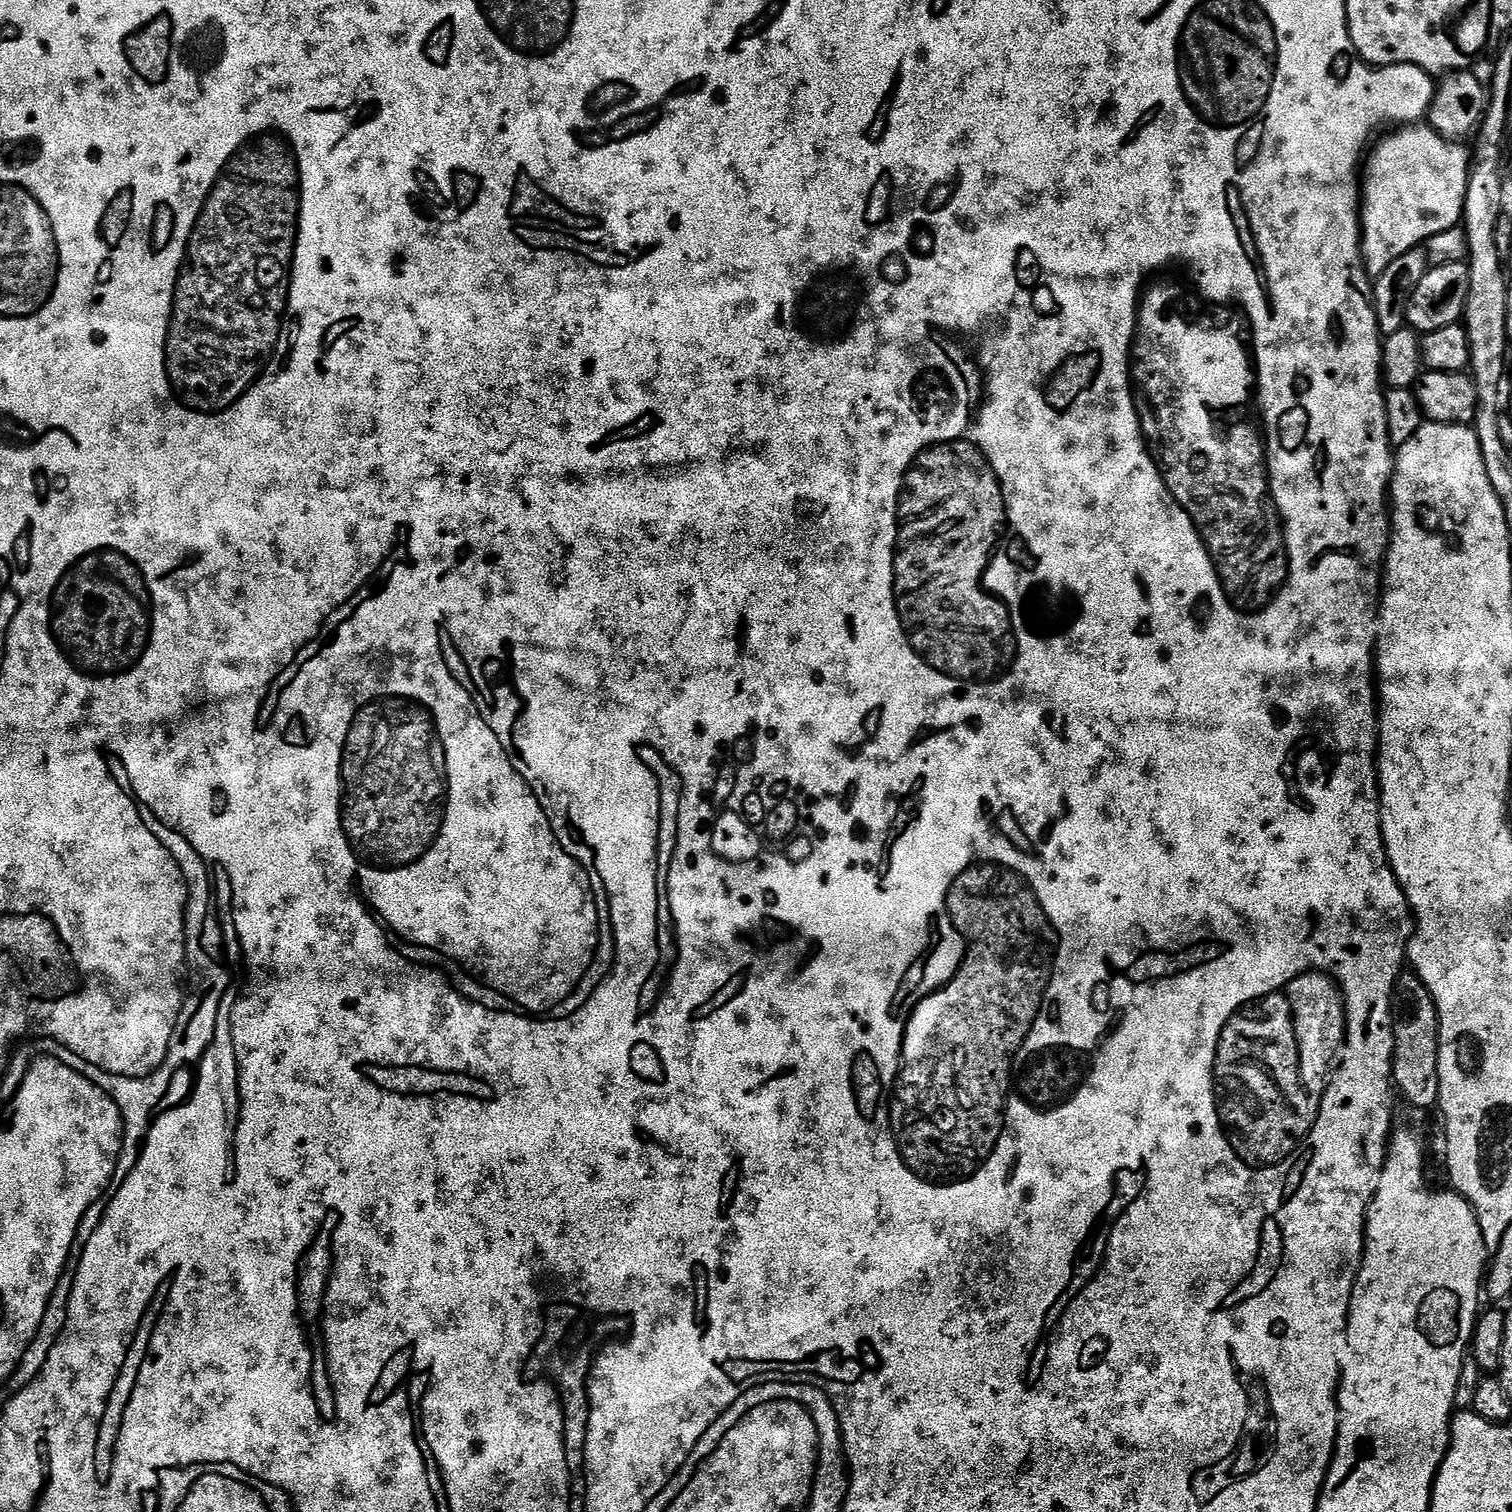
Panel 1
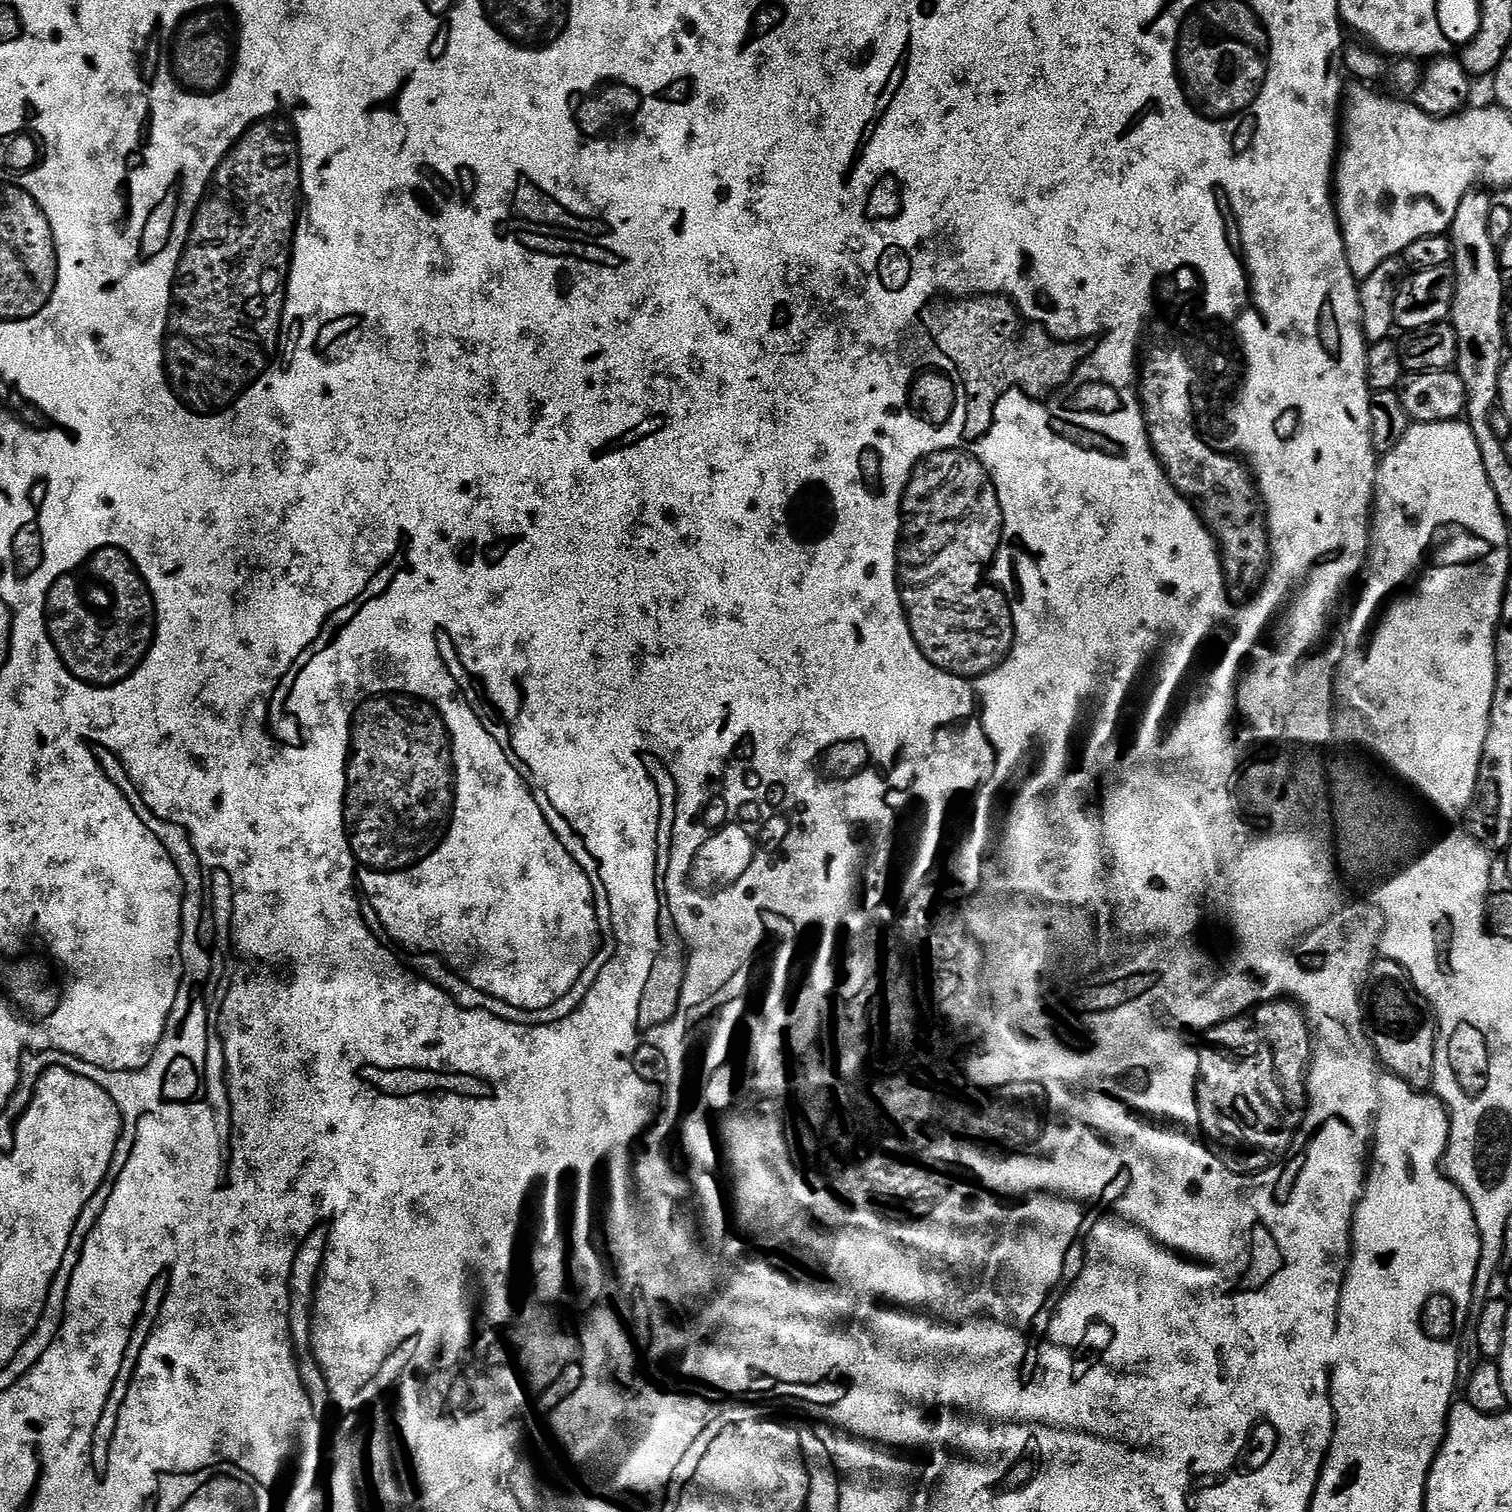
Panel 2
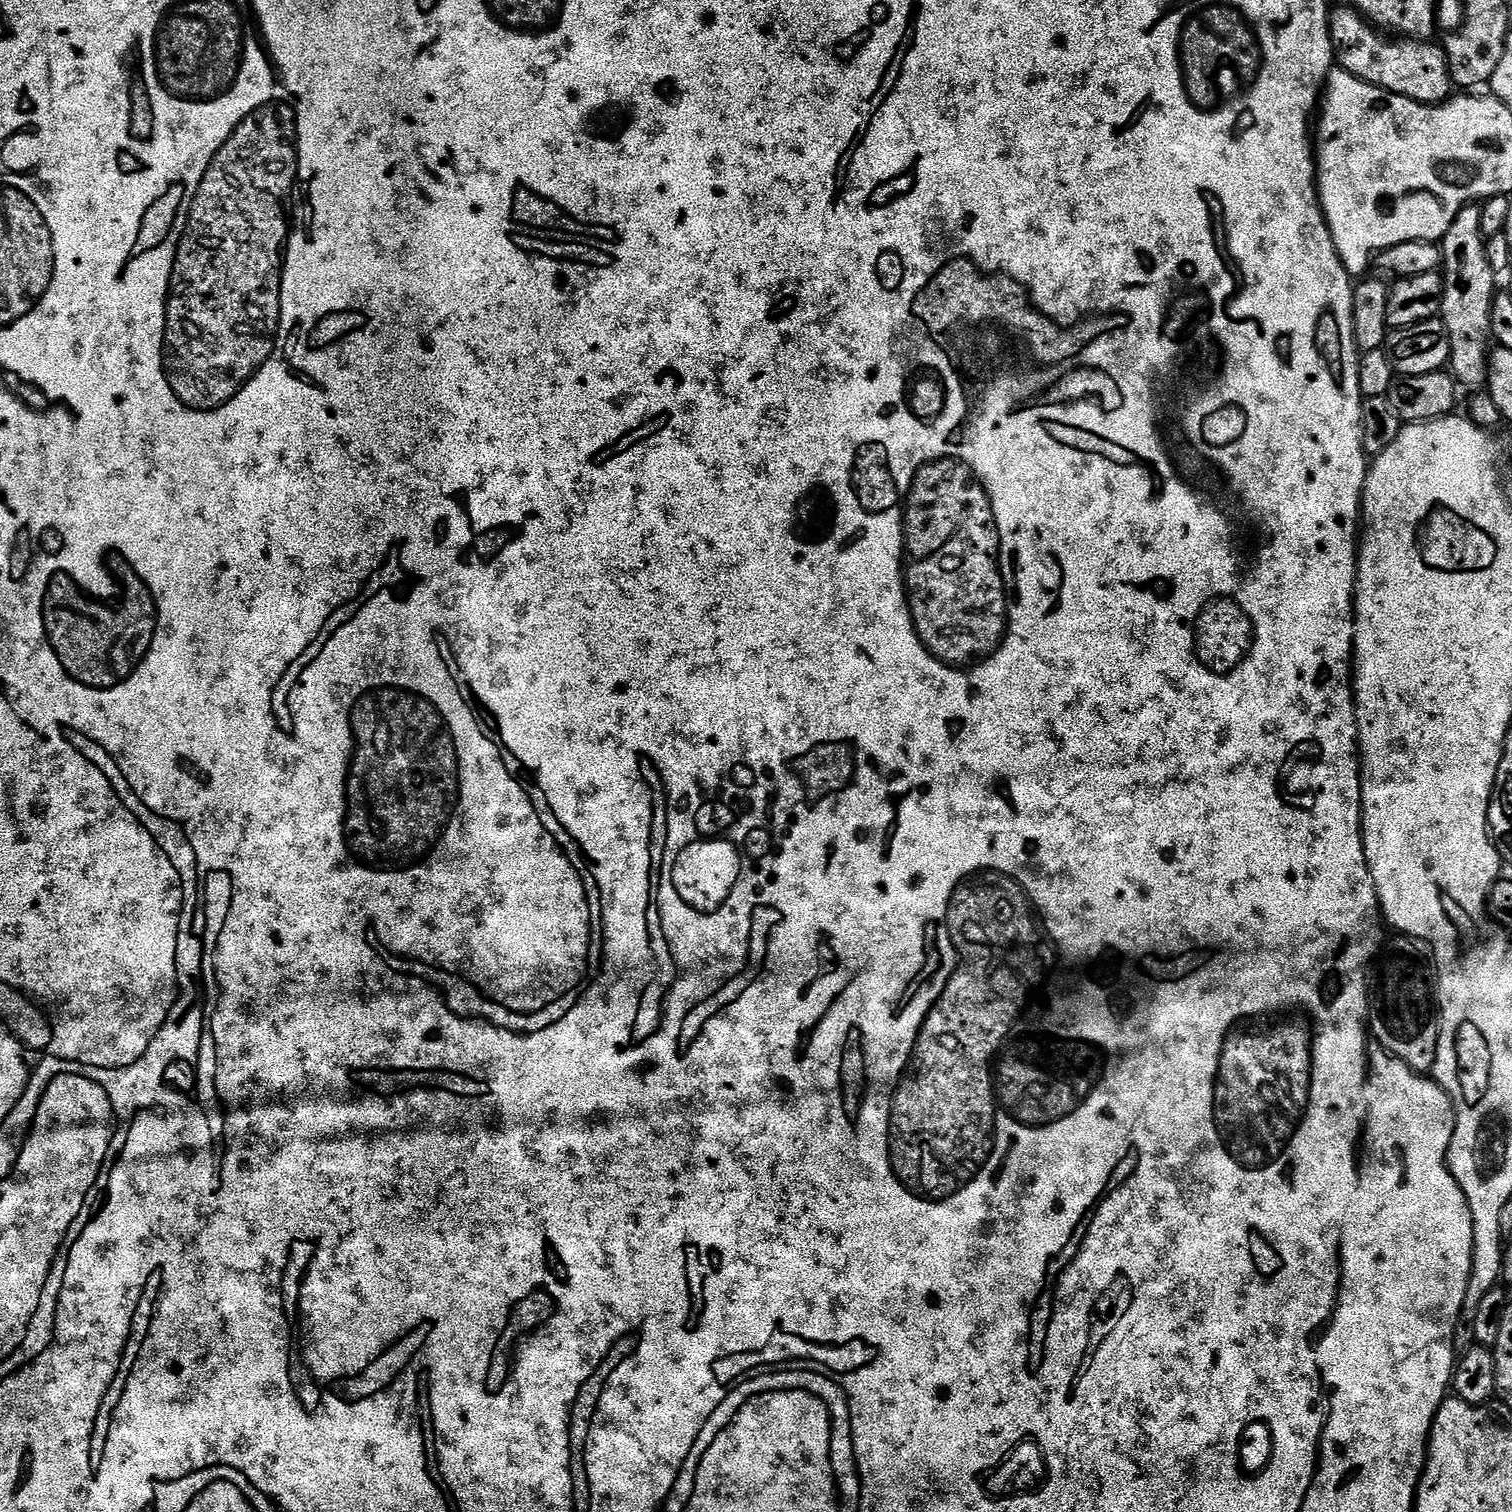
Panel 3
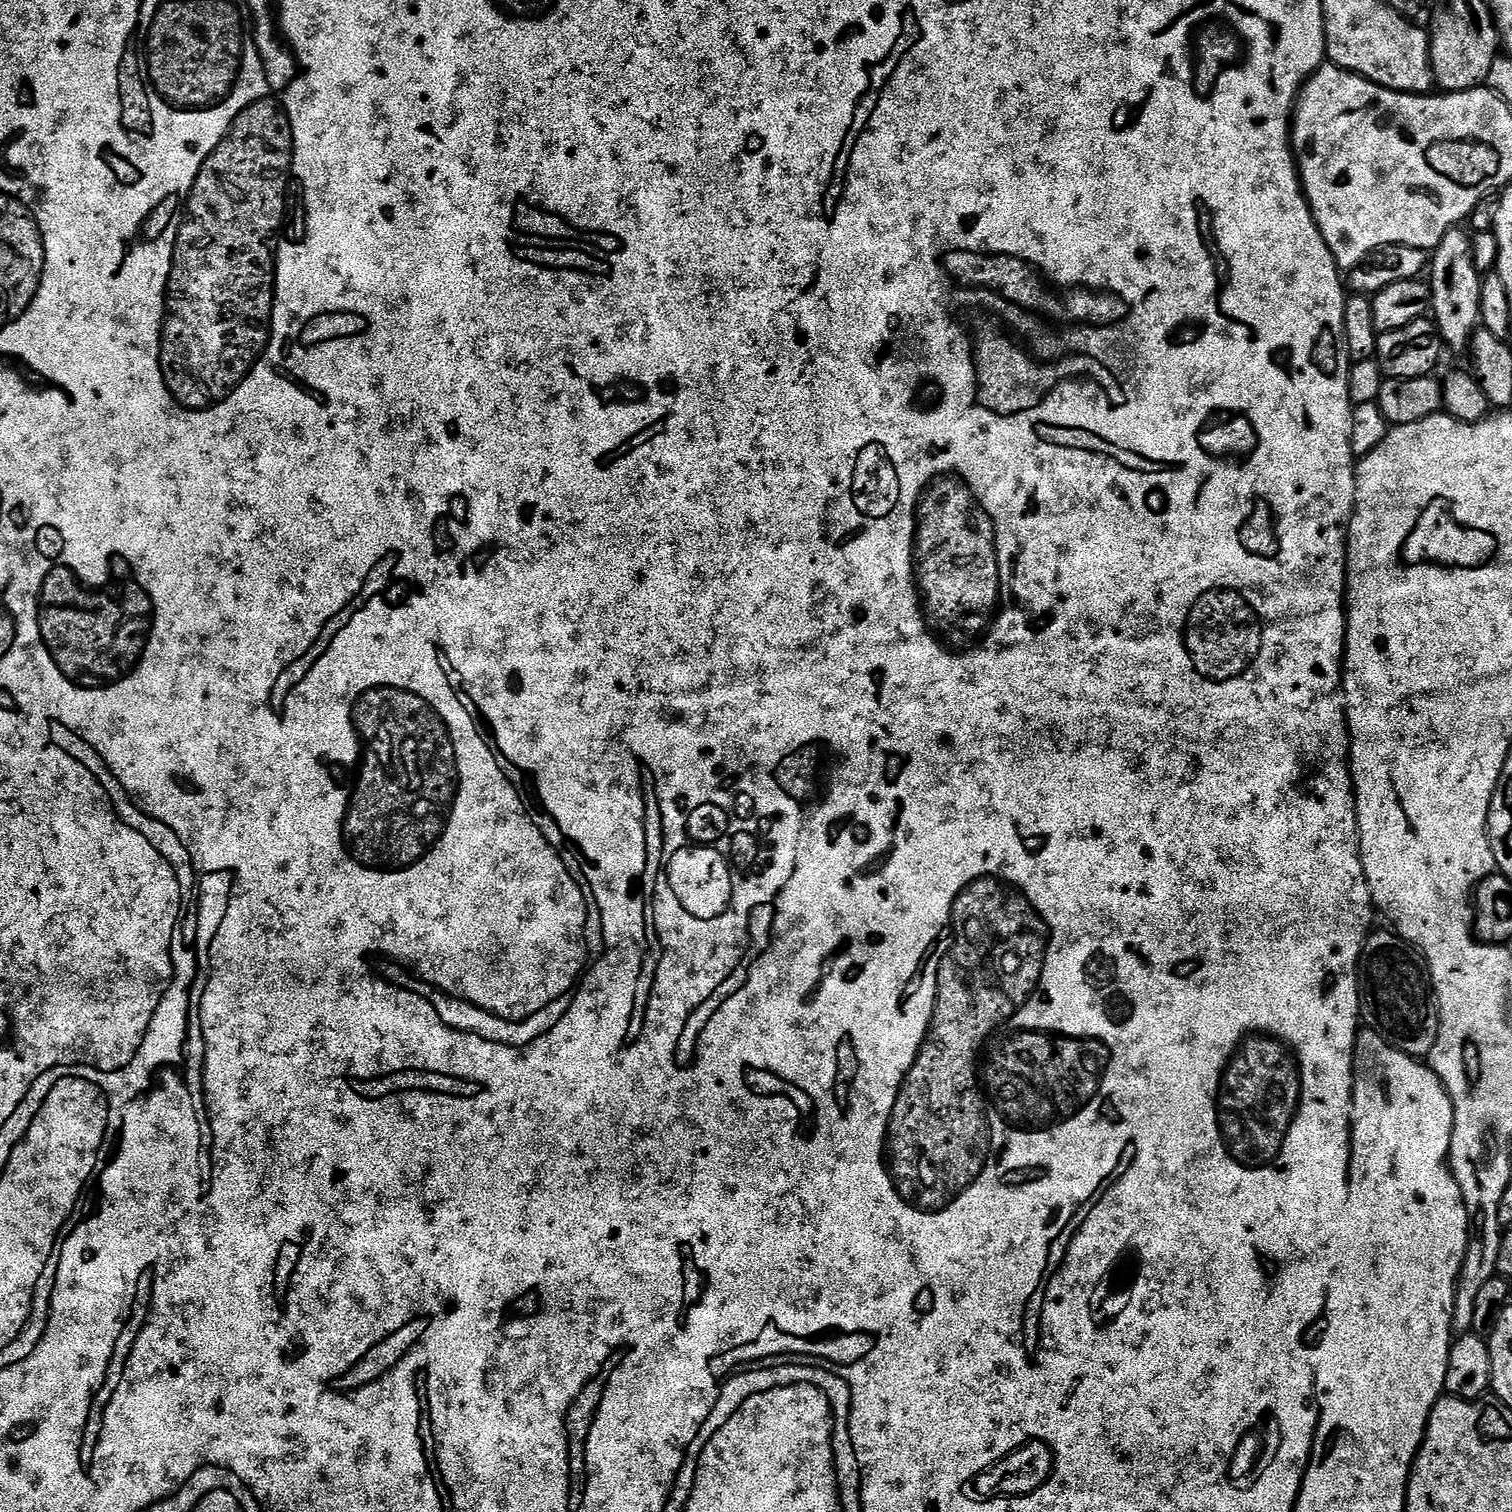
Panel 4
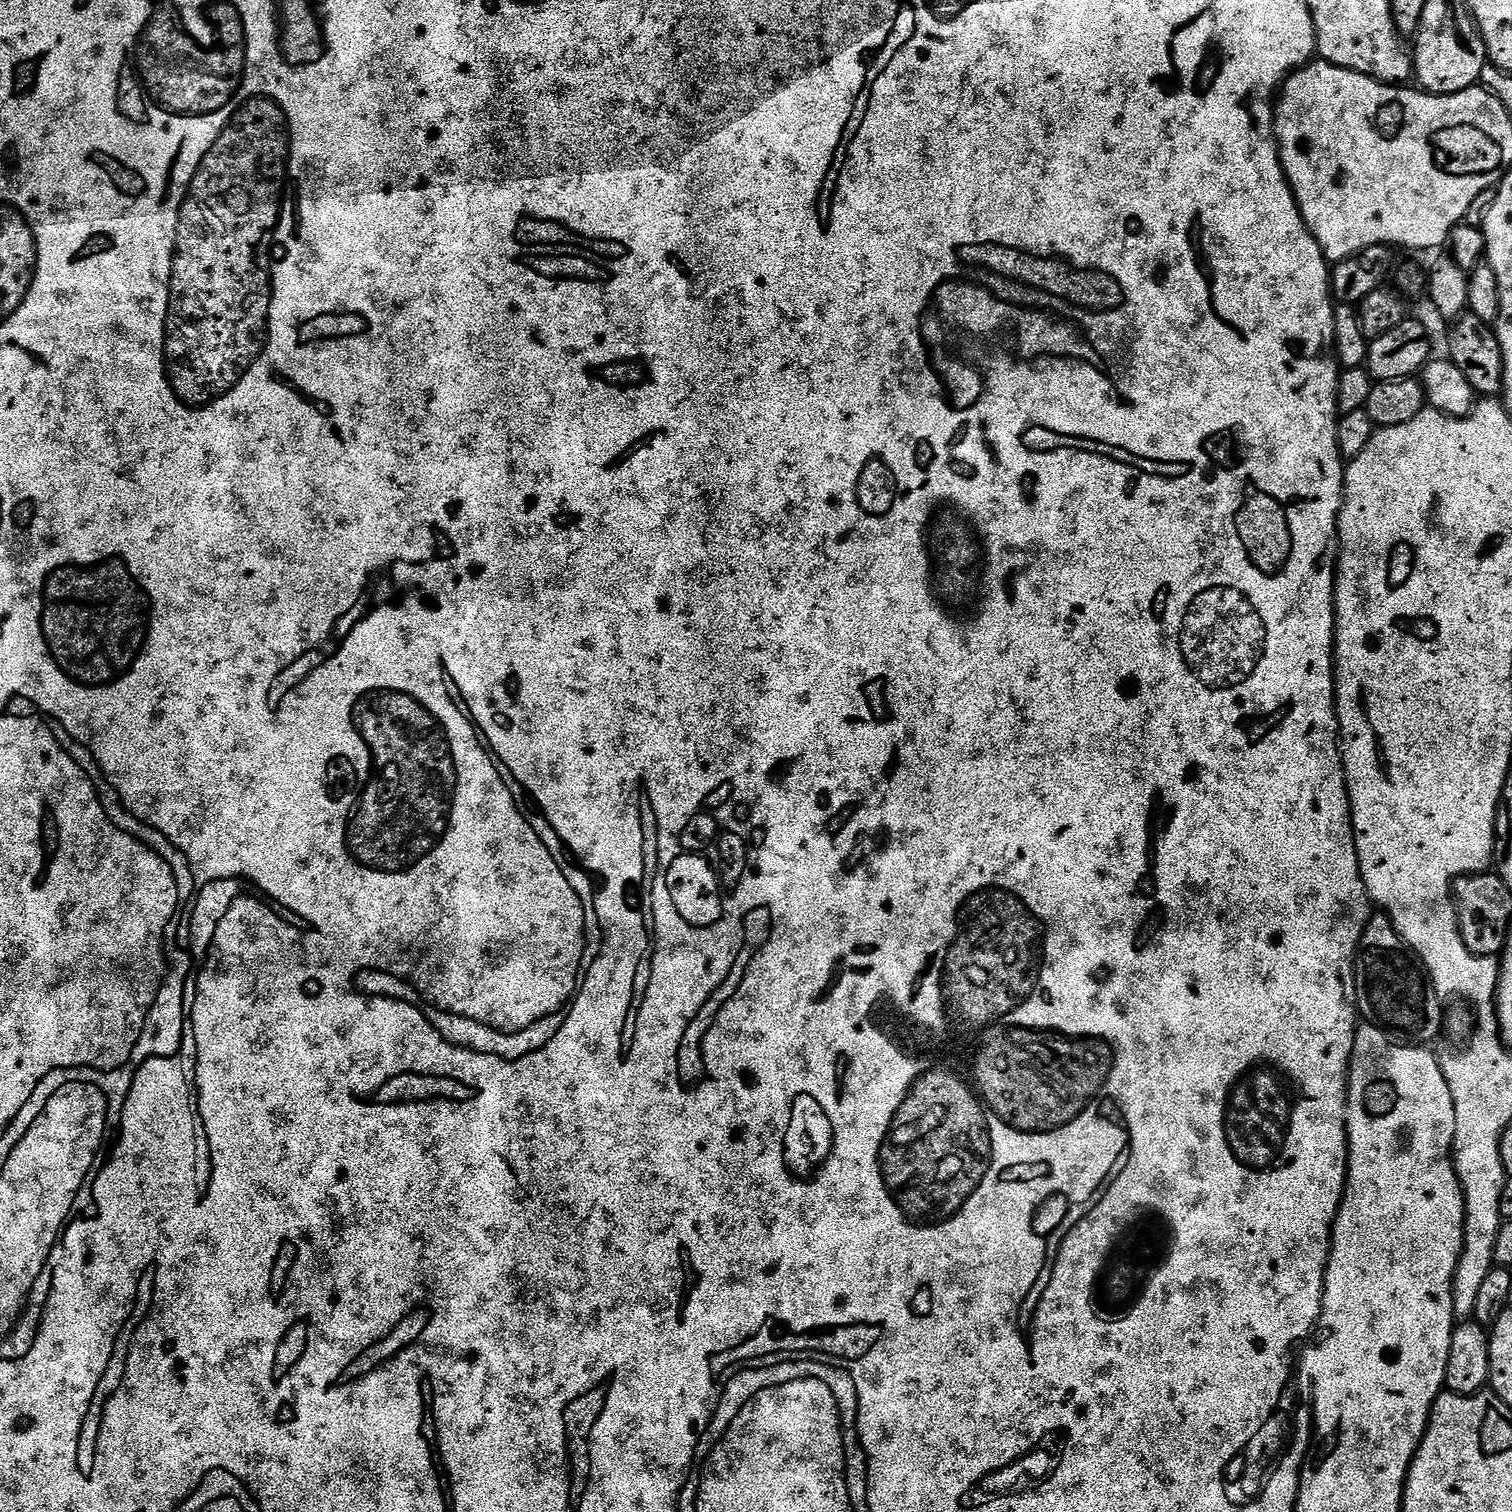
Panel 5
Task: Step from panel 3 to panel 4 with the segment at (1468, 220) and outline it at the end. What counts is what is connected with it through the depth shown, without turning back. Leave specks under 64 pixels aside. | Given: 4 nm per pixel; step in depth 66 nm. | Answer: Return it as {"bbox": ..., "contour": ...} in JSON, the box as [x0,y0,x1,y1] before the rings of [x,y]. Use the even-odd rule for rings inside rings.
{"bbox":[1430,227,1482,353],"contour":[[[1463,227],[1451,228],[1444,235],[1442,242],[1430,256],[1430,287],[1432,299],[1430,312],[1434,317],[1436,329],[1440,331],[1440,339],[1449,349],[1467,353],[1470,348],[1472,333],[1480,324],[1480,281],[1482,272],[1476,268],[1472,257],[1472,239]]]}

